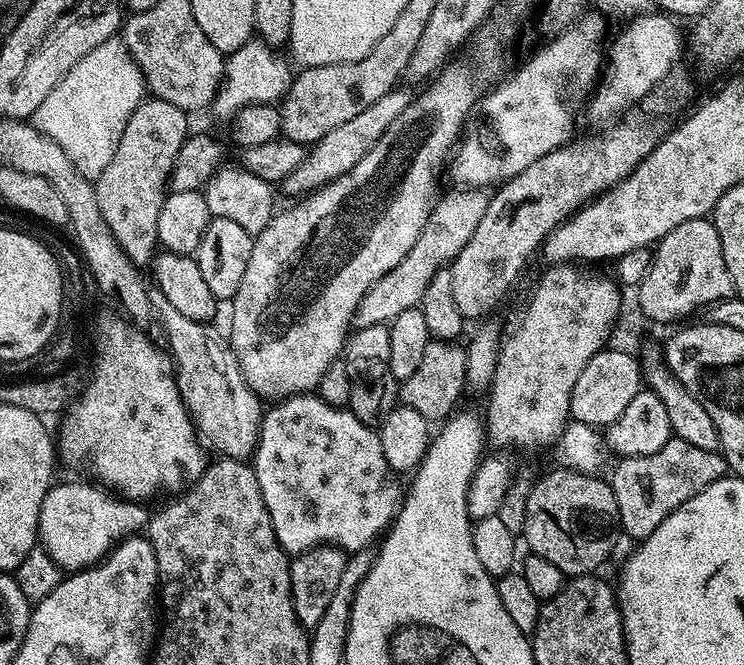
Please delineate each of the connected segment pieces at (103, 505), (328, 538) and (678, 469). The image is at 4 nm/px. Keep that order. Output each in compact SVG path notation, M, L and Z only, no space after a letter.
M53 483L48 489L46 498L42 502L40 511L40 535L39 543L48 553L48 557L62 570L79 570L90 568L100 563L121 540L127 540L129 536L139 533L147 525L150 512L143 503L133 502L127 498L110 496L103 487L95 488L92 484L60 484Z
M297 394L287 397L283 402L273 404L276 405L272 409L269 407L264 413L264 420L260 424L260 437L256 443L256 450L251 457L250 463L256 469L258 486L262 490L262 498L266 502L266 510L270 510L270 522L274 522L274 534L278 538L278 542L284 547L285 552L289 554L299 554L311 548L317 548L320 544L333 544L335 548L343 548L349 554L365 551L369 547L368 543L372 539L375 541L396 519L396 513L402 503L400 493L398 494L399 485L396 482L391 482L389 486L384 486L384 514L376 514L374 512L374 496L370 496L370 494L364 496L364 498L356 496L356 448L376 448L376 443L378 443L378 446L382 446L379 431L366 426L366 422L354 418L354 414L347 406L342 408L332 406L330 402L326 402L318 394Z
M671 438L657 453L649 456L630 456L619 461L620 465L610 475L614 498L618 502L618 514L623 535L633 536L633 541L644 540L682 502L694 498L715 480L723 480L726 475L724 457L719 451L701 450Z

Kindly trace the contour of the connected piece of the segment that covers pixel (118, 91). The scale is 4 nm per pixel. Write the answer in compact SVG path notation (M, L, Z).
M111 38L90 50L65 73L58 86L42 98L42 106L34 110L30 120L46 138L66 150L66 158L74 162L86 179L95 182L104 165L114 158L114 150L118 150L118 142L122 142L122 130L126 130L130 114L134 114L145 96L144 76L128 47L123 39Z

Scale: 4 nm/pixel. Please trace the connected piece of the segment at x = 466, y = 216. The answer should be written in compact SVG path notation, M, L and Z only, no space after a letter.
M452 188L437 199L438 209L433 212L433 218L427 219L418 240L410 247L410 252L402 258L398 266L389 273L378 278L362 295L354 317L356 328L366 326L389 325L402 310L410 310L419 305L430 278L449 262L466 246L478 224L487 219L491 207L491 191L485 188Z

